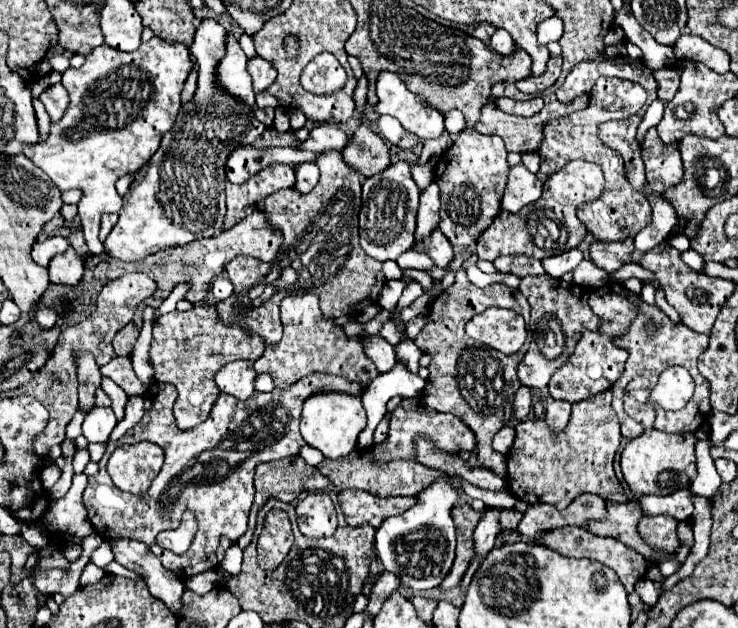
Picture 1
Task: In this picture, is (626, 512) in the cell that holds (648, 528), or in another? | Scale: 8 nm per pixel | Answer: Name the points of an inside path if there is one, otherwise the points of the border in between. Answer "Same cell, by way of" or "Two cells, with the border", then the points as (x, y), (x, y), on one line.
Two cells, with the border (644, 516), (637, 525), (639, 537), (642, 537), (643, 541), (646, 541), (647, 545), (650, 545), (654, 550), (664, 550), (664, 552), (675, 554)

